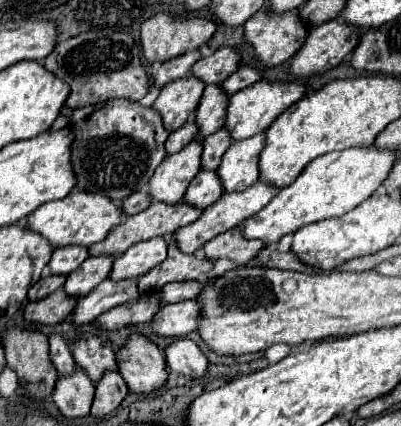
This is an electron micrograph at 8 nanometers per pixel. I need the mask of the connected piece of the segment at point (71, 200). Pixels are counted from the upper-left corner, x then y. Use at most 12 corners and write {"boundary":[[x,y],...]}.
{"boundary":[[103,193],[41,205],[25,227],[55,247],[93,245],[123,223]]}

